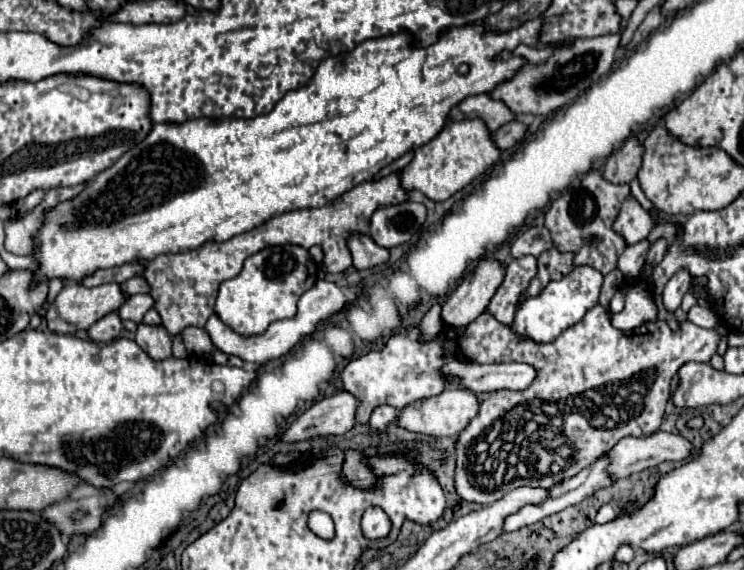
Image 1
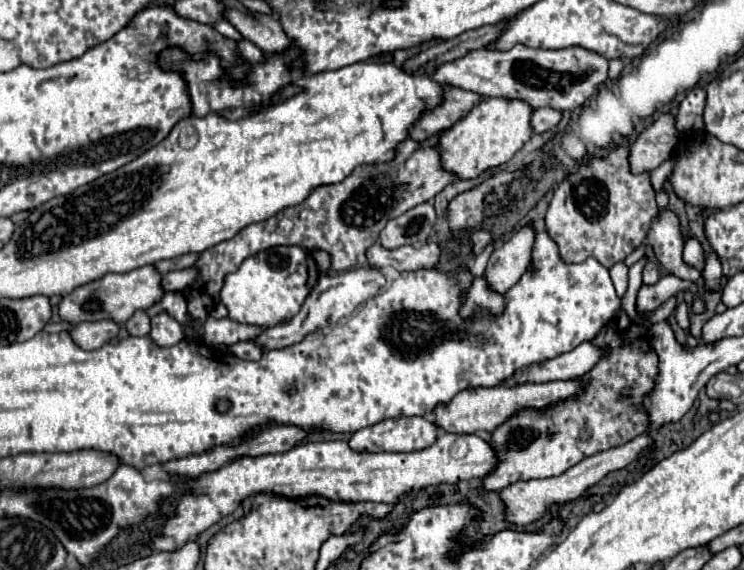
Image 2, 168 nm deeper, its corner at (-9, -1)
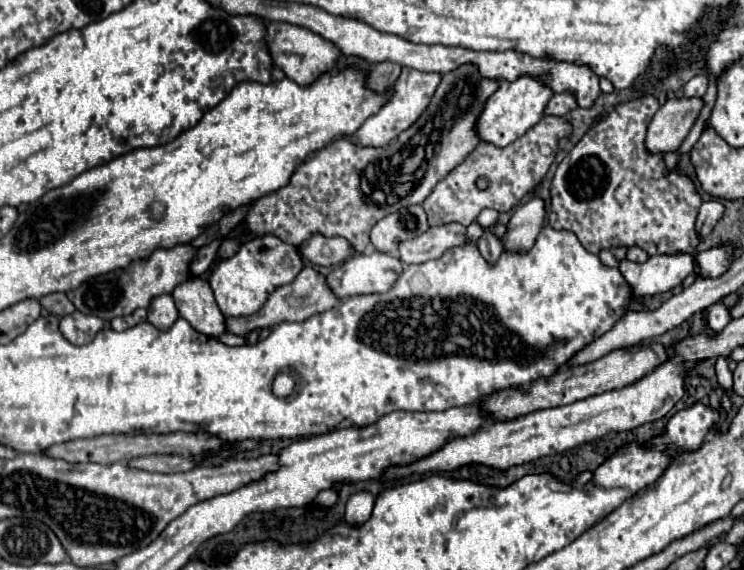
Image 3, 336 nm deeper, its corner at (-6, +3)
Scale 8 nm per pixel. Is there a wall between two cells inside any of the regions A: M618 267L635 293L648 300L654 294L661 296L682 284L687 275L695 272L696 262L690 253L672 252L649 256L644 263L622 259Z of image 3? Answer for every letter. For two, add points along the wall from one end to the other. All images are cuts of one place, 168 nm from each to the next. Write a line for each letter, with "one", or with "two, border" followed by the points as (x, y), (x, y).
A: one

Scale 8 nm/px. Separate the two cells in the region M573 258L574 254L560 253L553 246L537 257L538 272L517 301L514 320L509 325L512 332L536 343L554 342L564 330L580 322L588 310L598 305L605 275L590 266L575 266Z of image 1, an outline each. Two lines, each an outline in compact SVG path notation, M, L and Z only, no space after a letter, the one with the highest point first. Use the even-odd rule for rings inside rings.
M551 247L550 250L545 250L537 257L538 272L530 286L521 294L521 299L537 296L542 293L542 290L547 286L548 282L560 280L566 277L572 269L574 254L560 253L556 247Z
M575 266L566 277L548 282L542 293L517 301L510 330L536 343L554 342L564 330L580 322L588 310L598 305L604 276L590 266Z

